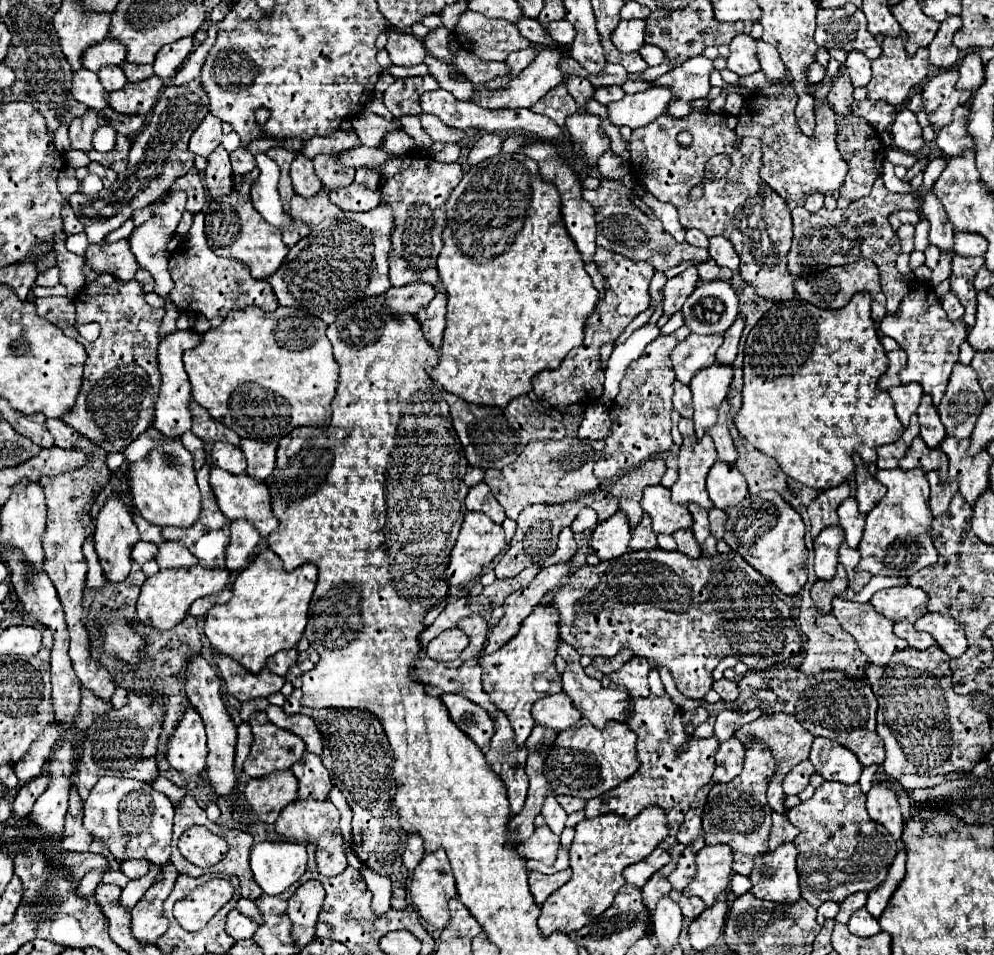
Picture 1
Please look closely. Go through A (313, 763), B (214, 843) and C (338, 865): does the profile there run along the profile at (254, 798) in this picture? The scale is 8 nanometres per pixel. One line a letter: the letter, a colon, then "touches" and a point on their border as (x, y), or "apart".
A: touches (297, 782)
B: apart
C: touches (282, 809)

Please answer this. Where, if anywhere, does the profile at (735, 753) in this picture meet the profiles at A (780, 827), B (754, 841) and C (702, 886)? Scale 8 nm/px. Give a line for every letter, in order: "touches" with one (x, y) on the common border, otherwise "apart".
A: apart
B: touches (743, 764)
C: apart

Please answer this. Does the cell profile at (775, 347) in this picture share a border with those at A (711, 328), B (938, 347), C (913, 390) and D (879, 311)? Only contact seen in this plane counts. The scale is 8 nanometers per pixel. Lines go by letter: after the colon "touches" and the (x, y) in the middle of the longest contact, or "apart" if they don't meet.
A: apart
B: touches (878, 331)
C: touches (894, 409)
D: touches (845, 304)

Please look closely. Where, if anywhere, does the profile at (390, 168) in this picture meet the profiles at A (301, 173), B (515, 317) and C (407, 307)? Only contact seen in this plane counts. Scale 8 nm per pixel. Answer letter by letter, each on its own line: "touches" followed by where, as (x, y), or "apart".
A: apart
B: touches (444, 228)
C: touches (415, 283)

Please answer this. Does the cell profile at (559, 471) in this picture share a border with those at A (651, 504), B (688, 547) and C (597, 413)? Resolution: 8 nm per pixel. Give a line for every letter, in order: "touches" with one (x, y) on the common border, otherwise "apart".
A: apart
B: apart
C: touches (588, 438)

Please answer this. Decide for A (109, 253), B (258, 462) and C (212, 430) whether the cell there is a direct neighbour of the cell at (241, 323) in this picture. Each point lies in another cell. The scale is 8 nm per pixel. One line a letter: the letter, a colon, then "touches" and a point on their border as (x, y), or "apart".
A: apart
B: touches (259, 440)
C: touches (215, 418)

